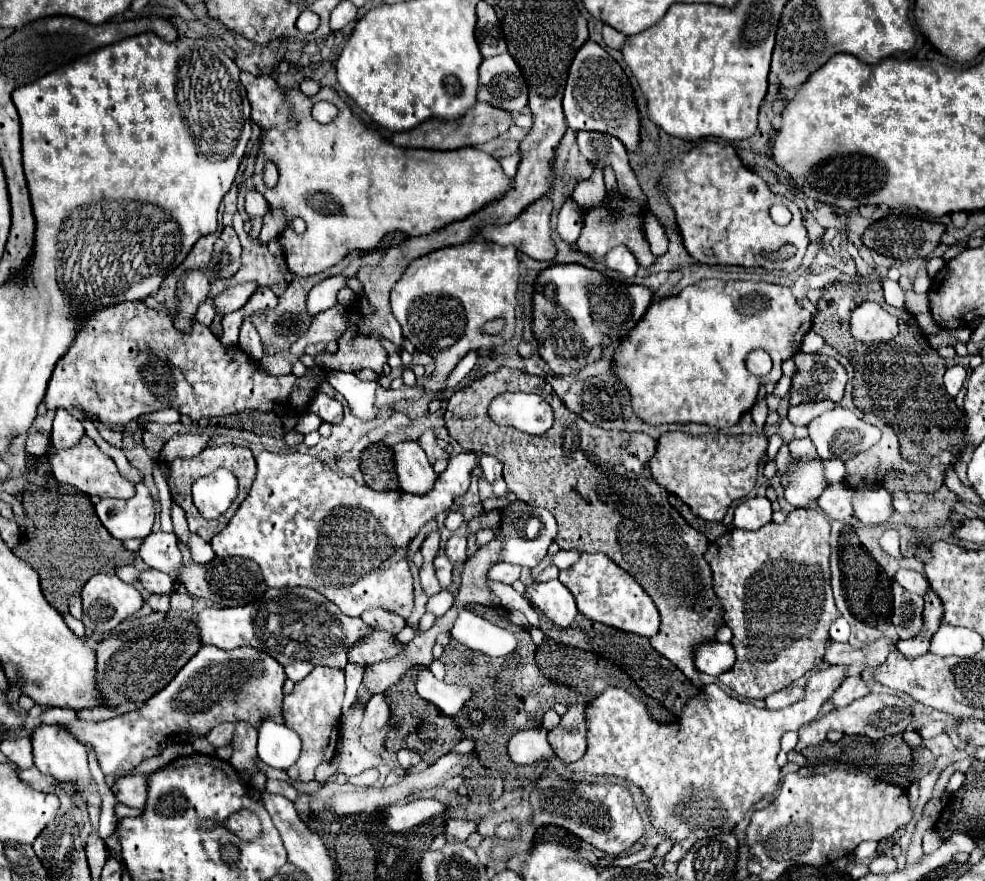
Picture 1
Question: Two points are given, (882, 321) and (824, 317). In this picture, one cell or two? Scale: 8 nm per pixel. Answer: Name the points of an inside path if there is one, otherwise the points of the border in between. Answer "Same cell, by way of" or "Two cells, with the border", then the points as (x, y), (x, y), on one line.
Two cells, with the border (886, 310), (882, 305), (873, 301), (865, 301), (858, 305), (850, 315), (850, 332), (856, 339)

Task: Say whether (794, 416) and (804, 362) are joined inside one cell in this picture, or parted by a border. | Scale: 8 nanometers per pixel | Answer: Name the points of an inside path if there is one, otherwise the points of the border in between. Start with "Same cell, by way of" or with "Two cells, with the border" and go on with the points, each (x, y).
Two cells, with the border (791, 406), (796, 406), (797, 404), (807, 402), (820, 402), (825, 400), (830, 400), (837, 404)

